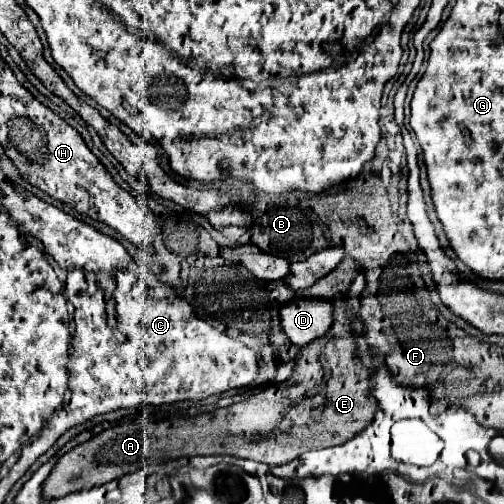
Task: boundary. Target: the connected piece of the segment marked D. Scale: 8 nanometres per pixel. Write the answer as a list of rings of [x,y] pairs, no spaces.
[[[295,296],[281,306],[281,326],[295,346],[309,346],[333,326],[335,306],[325,298]]]

